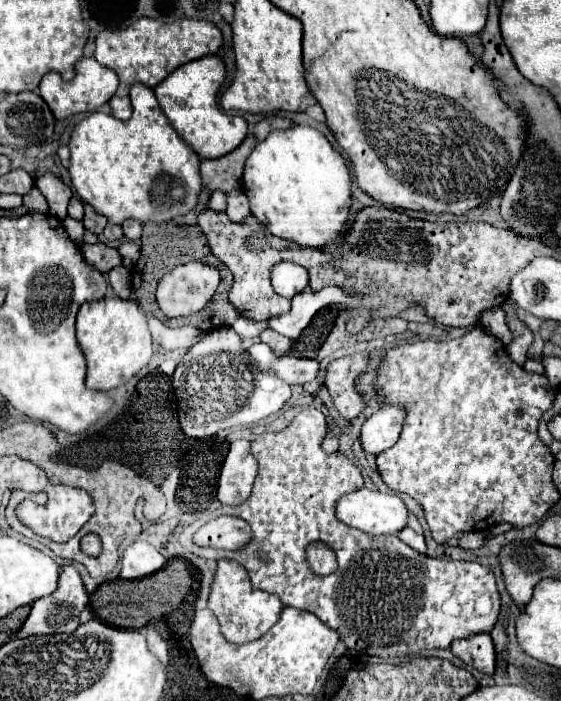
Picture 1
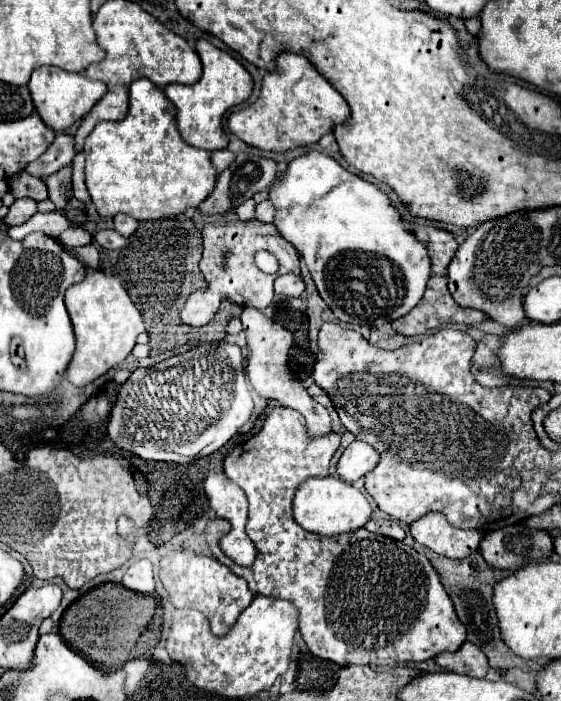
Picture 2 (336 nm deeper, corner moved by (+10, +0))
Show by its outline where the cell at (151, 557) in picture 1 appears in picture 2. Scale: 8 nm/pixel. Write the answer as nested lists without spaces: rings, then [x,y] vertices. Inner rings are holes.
[[[148,560],[134,562],[122,580],[122,586],[128,590],[134,590],[138,594],[152,594],[154,592],[154,576],[152,576],[152,564]]]

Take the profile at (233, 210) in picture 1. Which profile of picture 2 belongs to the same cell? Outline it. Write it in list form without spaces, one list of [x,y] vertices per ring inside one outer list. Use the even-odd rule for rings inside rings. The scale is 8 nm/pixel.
[[[268,200],[260,202],[258,208],[256,208],[256,220],[260,220],[260,222],[272,222],[274,214],[276,214],[276,210]]]

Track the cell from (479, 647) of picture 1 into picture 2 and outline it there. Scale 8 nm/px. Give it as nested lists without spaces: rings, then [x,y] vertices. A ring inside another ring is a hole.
[[[464,642],[458,652],[438,654],[434,660],[444,670],[450,670],[450,672],[456,672],[456,674],[484,678],[486,672],[488,672],[488,658],[472,642]]]

